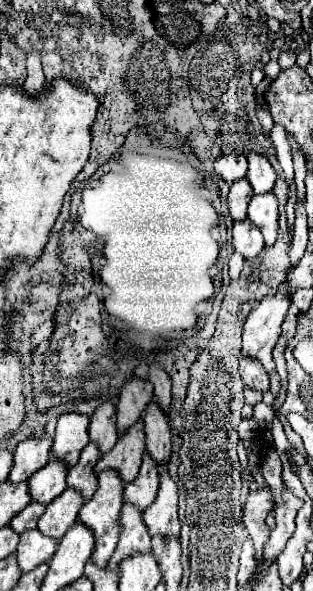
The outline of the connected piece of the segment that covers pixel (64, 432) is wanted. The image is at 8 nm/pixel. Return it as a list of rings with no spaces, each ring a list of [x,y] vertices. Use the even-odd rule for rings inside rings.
[[[66,413],[58,417],[52,457],[62,461],[68,469],[76,465],[80,451],[88,445],[88,423],[90,419],[78,413]]]

